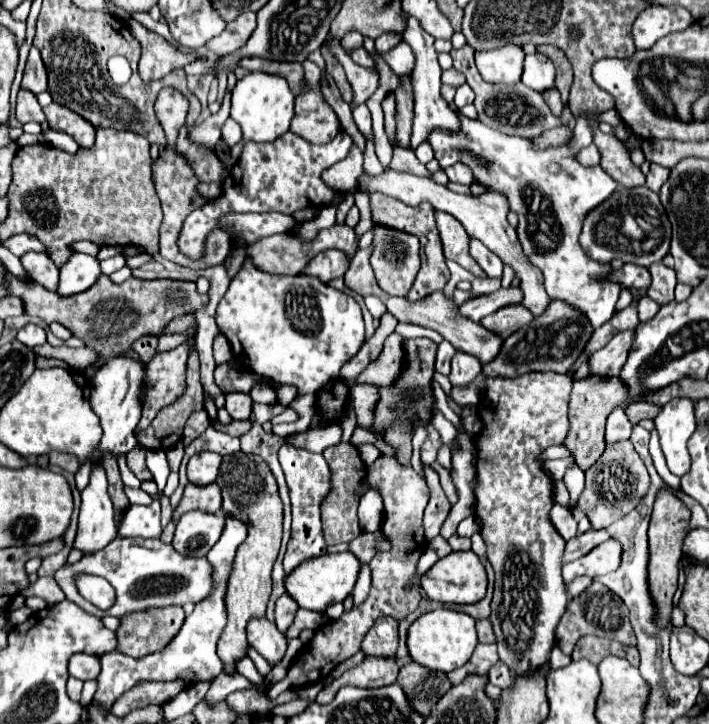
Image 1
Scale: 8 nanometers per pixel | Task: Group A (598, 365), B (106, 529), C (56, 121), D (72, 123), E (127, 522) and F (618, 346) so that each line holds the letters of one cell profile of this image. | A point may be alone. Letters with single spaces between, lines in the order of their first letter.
A F
B
C D
E

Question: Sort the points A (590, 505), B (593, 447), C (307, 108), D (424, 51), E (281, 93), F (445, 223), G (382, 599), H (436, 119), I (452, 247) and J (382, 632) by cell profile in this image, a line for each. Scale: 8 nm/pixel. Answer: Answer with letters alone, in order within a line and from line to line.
A
B
C
D H
E
F I
G
J

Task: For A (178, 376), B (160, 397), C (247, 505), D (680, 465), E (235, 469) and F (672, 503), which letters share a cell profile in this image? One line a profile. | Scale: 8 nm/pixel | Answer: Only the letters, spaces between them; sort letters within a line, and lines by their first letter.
A B
C E
D
F

